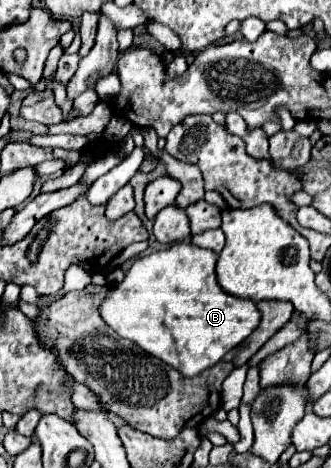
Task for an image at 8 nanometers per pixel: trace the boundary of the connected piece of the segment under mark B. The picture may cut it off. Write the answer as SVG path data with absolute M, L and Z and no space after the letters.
M175 243L171 249L139 257L125 273L123 283L119 283L115 291L101 303L101 317L121 337L133 341L149 355L173 365L185 377L197 377L205 369L219 363L227 351L241 345L261 321L261 311L257 309L255 301L235 297L221 289L215 277L217 257L217 253L193 243Z

